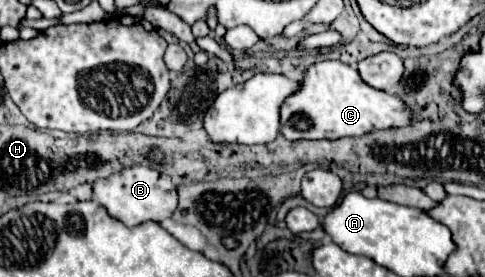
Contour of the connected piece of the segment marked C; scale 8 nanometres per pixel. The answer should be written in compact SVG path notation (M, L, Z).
M324 60L312 64L300 82L300 90L284 100L280 122L282 134L288 140L338 140L346 136L358 138L374 130L410 126L412 110L396 94L368 86L356 66Z

